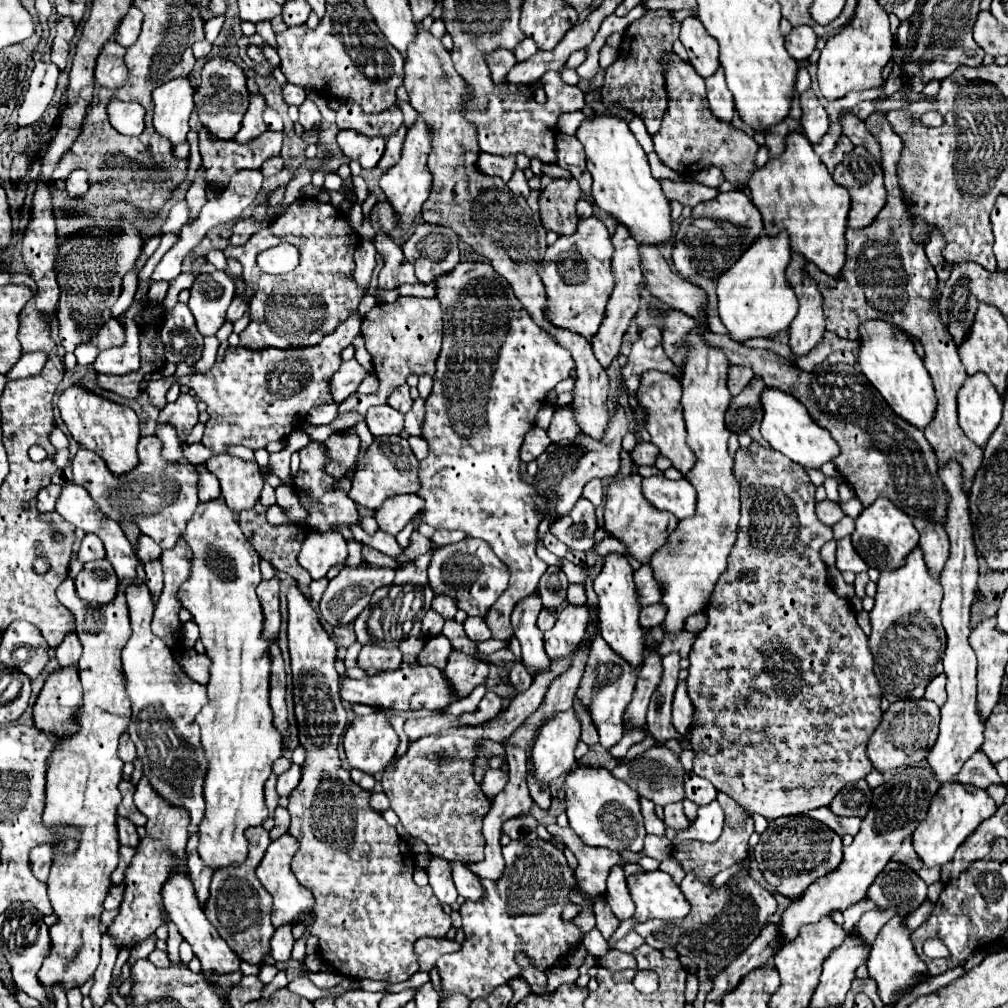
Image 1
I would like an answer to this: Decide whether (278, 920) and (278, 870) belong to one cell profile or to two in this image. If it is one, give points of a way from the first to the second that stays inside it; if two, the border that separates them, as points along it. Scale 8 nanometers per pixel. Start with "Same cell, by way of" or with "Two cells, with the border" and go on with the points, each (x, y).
Same cell, by way of (284, 916)

